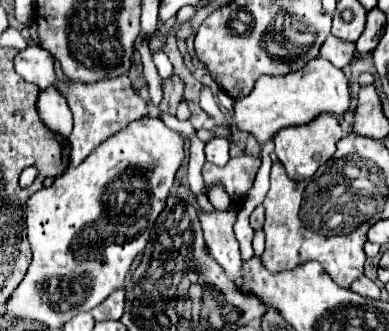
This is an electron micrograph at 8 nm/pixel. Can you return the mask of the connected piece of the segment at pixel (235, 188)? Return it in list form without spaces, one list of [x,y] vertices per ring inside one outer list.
[[[249,153],[229,159],[229,163],[225,167],[205,163],[202,176],[205,181],[206,195],[213,185],[223,185],[227,195],[231,197],[233,205],[243,207],[259,165],[261,165],[261,159],[255,155],[249,155]]]

